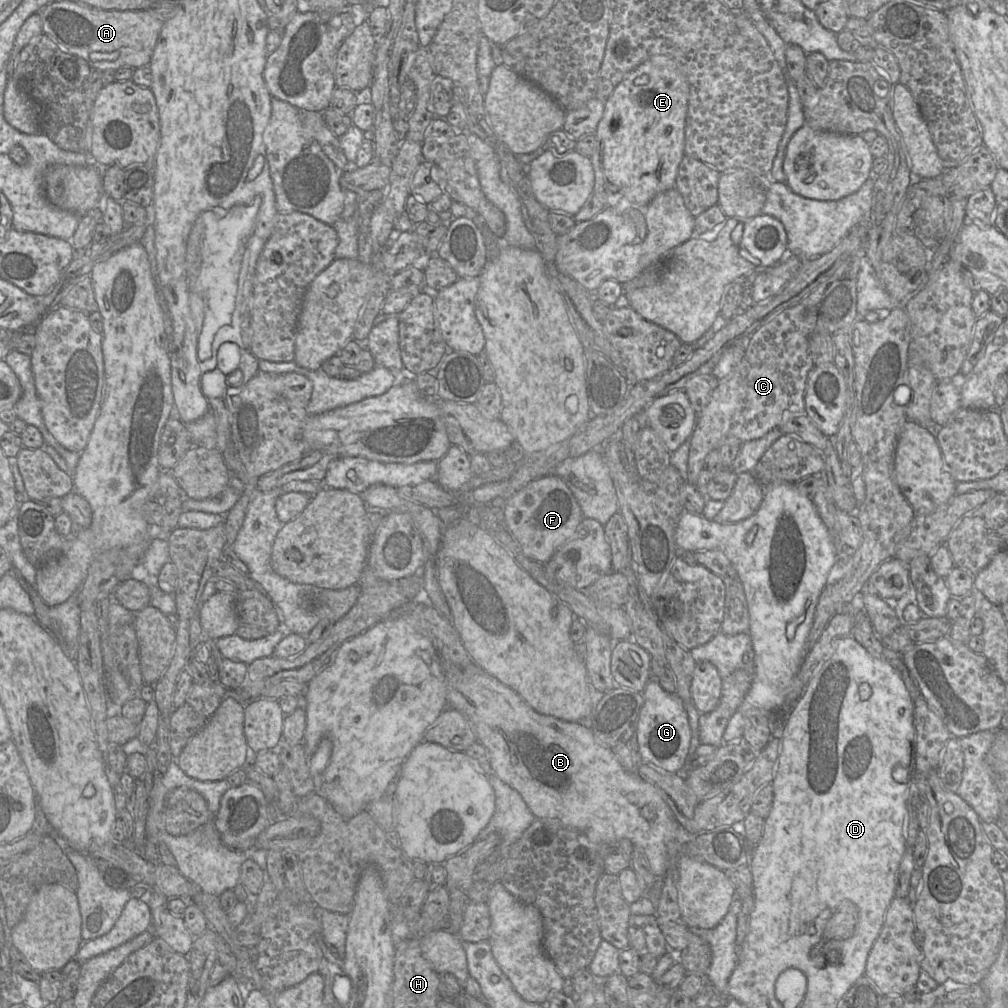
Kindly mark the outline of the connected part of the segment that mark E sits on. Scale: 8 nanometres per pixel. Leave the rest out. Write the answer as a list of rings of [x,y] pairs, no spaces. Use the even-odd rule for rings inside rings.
[[[655,55],[641,63],[615,87],[606,99],[603,116],[595,132],[595,150],[591,156],[594,193],[606,207],[618,213],[626,208],[645,207],[659,193],[675,187],[679,165],[684,157],[685,121],[689,87],[675,61]]]

